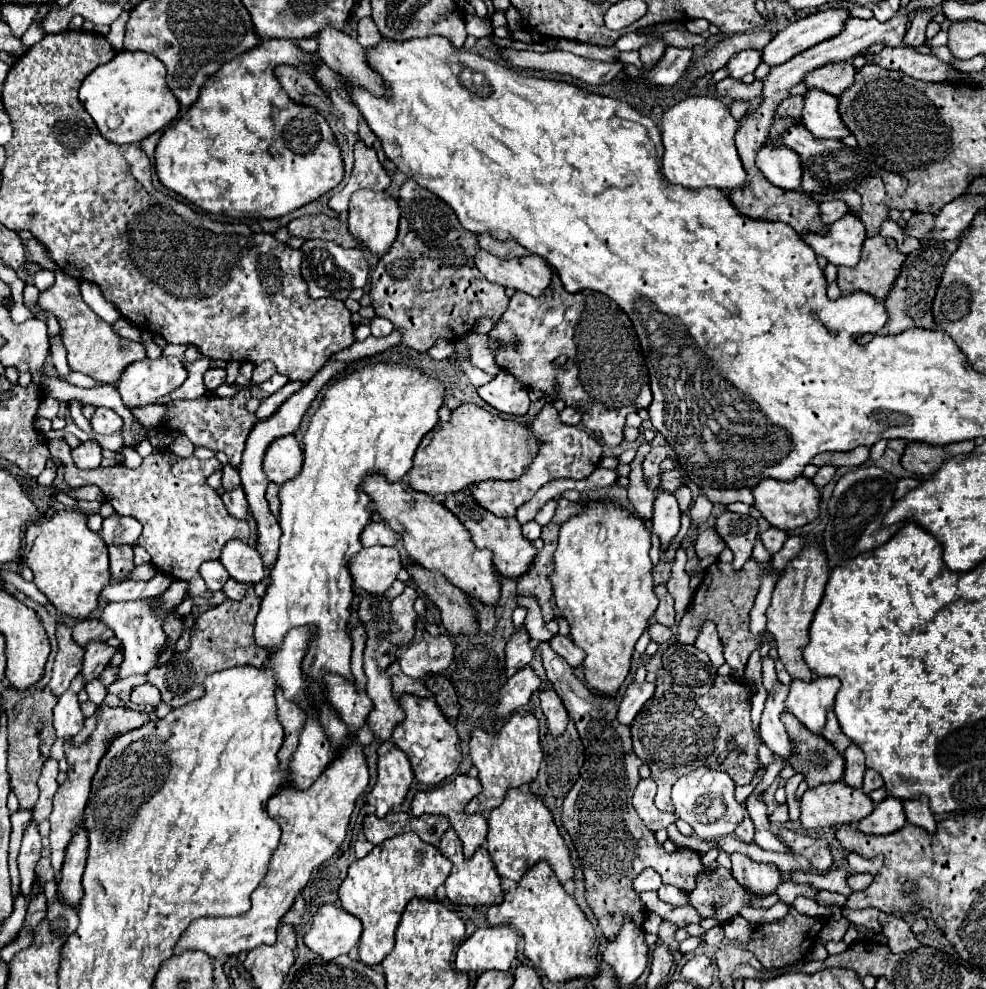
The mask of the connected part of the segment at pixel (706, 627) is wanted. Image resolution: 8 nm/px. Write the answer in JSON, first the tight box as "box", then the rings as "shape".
{"box":[695,622,725,668],"shape":[[[703,622],[701,624],[695,646],[709,656],[709,660],[715,668],[719,668],[725,662],[723,660],[723,646],[721,646],[721,640],[717,636],[717,630],[715,630],[713,622]]]}

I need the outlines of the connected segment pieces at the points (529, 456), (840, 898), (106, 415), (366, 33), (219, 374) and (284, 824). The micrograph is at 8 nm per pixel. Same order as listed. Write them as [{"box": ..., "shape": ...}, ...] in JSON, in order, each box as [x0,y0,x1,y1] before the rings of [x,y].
[{"box":[407,404,537,496],"shape":[[[463,404],[457,410],[453,410],[453,418],[449,422],[439,422],[431,432],[423,436],[413,458],[413,466],[407,472],[409,486],[417,492],[427,492],[435,496],[459,492],[465,488],[465,484],[477,484],[477,480],[511,480],[521,476],[525,464],[533,460],[533,452],[537,452],[537,440],[535,436],[531,436],[527,426],[517,424],[513,420],[503,420],[475,404]]]},{"box":[815,890,847,907],"shape":[[[823,890],[817,894],[815,900],[820,905],[830,906],[836,904],[837,906],[842,907],[845,905],[847,898],[841,894]]]},{"box":[91,408,123,434],"shape":[[[97,408],[91,418],[91,428],[97,434],[115,434],[123,428],[123,420],[109,408]]]},{"box":[357,18,381,48],"shape":[[[371,18],[359,20],[359,36],[357,36],[357,42],[363,48],[375,48],[377,42],[381,42],[381,34],[377,32],[377,26],[373,24]]]},{"box":[203,368,227,390],"shape":[[[209,368],[205,374],[203,374],[203,382],[205,382],[205,388],[207,390],[215,390],[217,386],[221,386],[225,382],[225,376],[227,372],[223,368]]]},{"box":[173,740,369,958],"shape":[[[351,740],[347,748],[339,750],[337,758],[311,784],[311,788],[307,790],[293,790],[287,786],[281,788],[281,792],[277,792],[269,800],[267,814],[281,826],[283,834],[279,846],[271,856],[265,878],[251,894],[251,910],[235,918],[203,916],[193,920],[189,928],[181,934],[177,946],[173,948],[173,954],[179,956],[189,950],[201,950],[211,958],[219,958],[219,956],[237,956],[239,952],[249,952],[263,944],[275,944],[277,926],[283,914],[291,908],[295,896],[309,882],[311,872],[319,868],[325,860],[329,860],[341,846],[347,834],[349,816],[355,808],[355,800],[367,788],[367,784],[369,770],[363,748],[357,744],[357,740]]]}]

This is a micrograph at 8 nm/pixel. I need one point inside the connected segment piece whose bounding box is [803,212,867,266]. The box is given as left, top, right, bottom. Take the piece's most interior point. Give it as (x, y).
(842, 245)

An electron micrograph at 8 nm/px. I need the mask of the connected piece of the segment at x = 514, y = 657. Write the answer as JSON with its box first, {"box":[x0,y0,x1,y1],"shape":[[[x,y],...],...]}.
{"box":[505,628,533,678],"shape":[[[525,628],[515,630],[505,646],[505,674],[511,678],[515,672],[525,668],[533,658],[533,648],[529,644],[529,632]]]}

